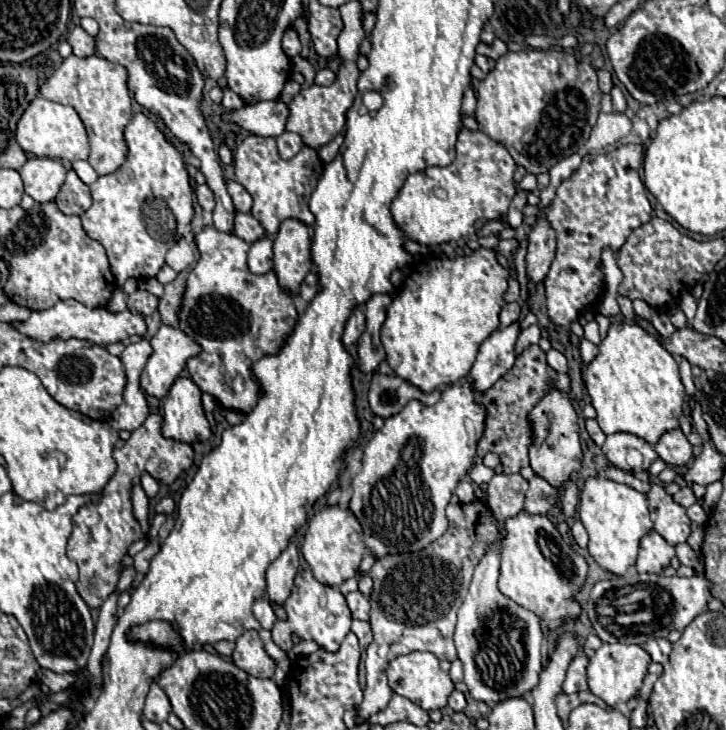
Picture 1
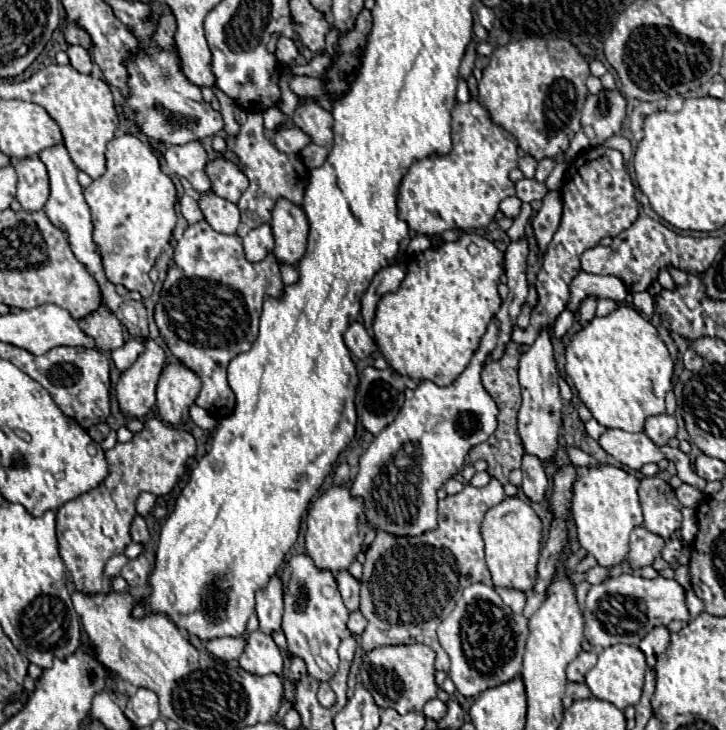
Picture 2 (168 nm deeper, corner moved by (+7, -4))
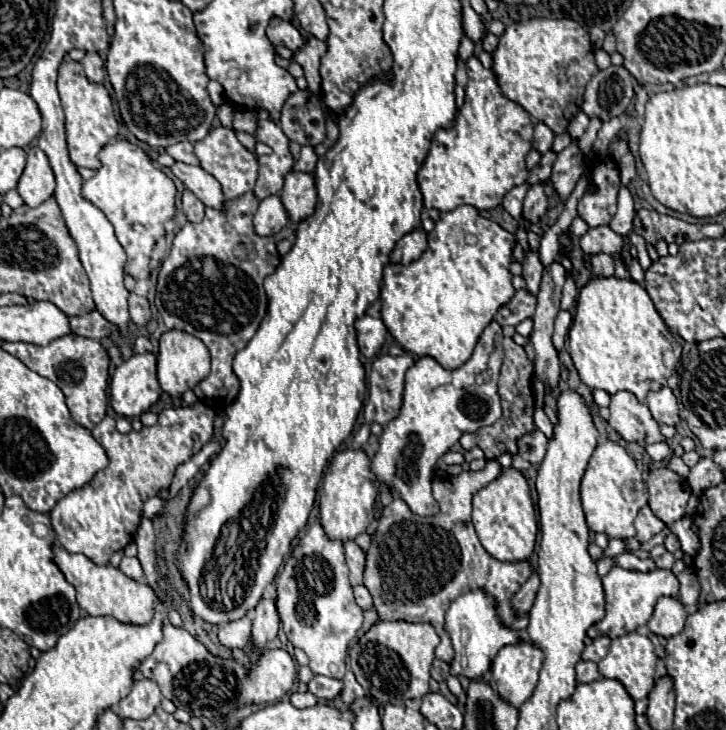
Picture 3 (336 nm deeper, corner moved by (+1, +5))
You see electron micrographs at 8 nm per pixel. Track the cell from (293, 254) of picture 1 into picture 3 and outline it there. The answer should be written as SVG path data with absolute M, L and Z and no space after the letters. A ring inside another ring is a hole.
M308 172L286 174L280 198L294 224L298 224L302 218L308 218L310 214L314 214L314 206L318 204L314 174L308 174Z

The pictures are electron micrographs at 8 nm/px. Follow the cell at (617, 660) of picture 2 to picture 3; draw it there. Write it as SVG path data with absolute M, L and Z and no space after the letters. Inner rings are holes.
M630 632L626 636L622 636L622 638L614 638L606 658L602 658L598 662L600 674L604 678L620 680L634 700L646 698L650 694L650 690L654 688L654 668L656 668L656 652L654 647L648 636L638 634L638 632Z

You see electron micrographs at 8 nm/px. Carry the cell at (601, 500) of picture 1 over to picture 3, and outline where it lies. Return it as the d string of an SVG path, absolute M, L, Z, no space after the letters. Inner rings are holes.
M606 440L596 446L588 468L580 482L580 500L586 514L588 528L592 532L604 532L610 538L632 538L636 536L634 518L638 510L648 502L646 482L636 466L636 460L614 440Z

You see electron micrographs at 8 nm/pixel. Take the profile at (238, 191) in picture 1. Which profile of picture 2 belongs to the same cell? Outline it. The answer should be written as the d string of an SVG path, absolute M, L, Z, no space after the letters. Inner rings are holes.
M224 157L210 161L206 165L206 173L212 181L214 193L232 203L238 203L240 195L248 189L248 179L242 175L238 165L226 161Z

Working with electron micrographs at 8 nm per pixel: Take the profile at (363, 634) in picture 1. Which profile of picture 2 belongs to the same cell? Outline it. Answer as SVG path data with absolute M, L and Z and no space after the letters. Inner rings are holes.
M354 611L350 613L350 619L348 619L348 629L352 635L362 635L362 631L366 629L366 619L360 611Z

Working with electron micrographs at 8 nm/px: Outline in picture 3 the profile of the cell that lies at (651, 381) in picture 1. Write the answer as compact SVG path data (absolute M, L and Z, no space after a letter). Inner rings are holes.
M592 276L588 284L580 288L576 300L568 352L586 386L602 388L610 394L628 390L644 402L650 390L666 386L668 376L680 362L682 346L656 312L642 284L630 278Z

